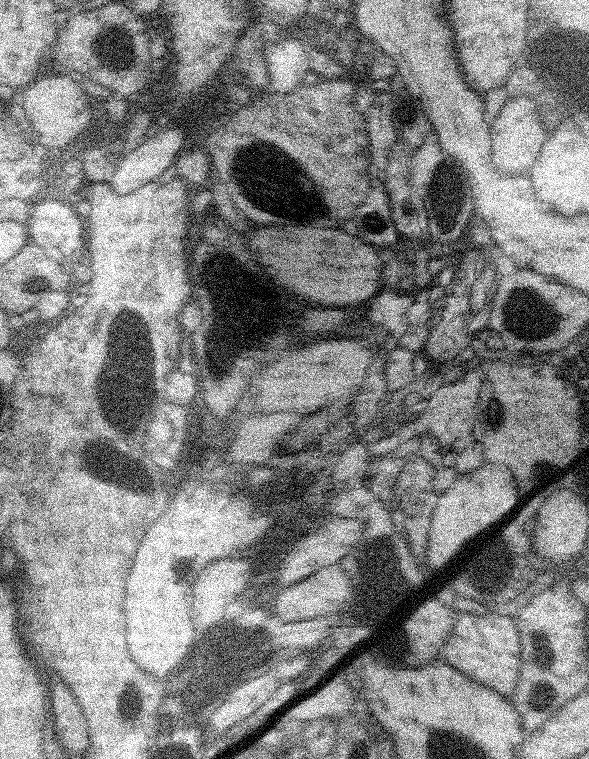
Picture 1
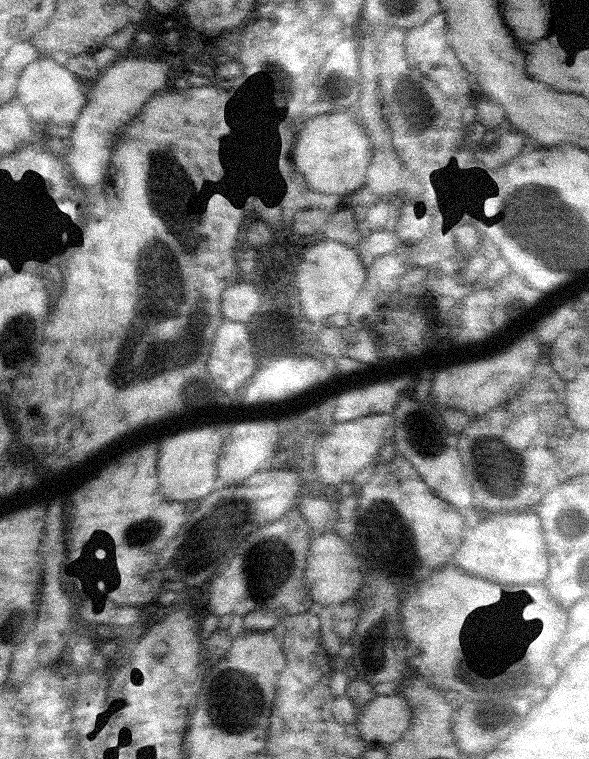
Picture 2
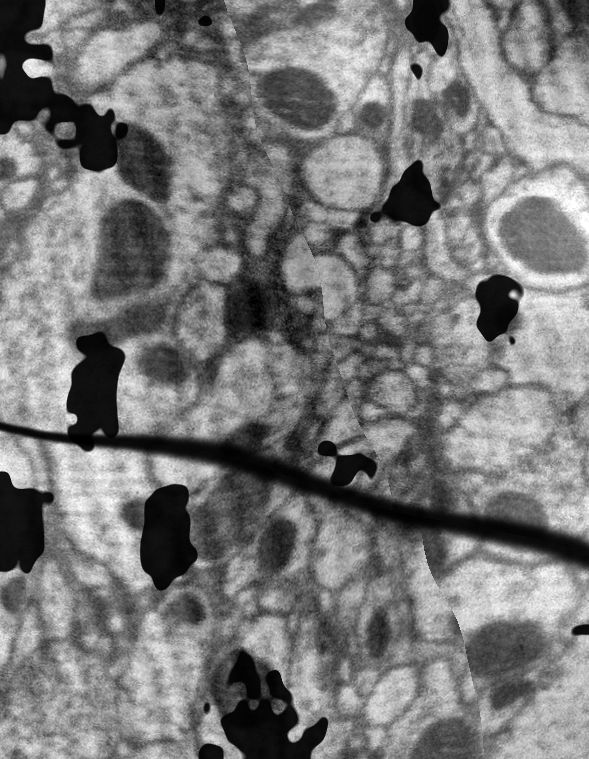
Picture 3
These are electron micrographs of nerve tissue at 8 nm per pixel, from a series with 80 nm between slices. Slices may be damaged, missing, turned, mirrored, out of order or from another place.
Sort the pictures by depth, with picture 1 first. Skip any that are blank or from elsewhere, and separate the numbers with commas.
1, 3, 2

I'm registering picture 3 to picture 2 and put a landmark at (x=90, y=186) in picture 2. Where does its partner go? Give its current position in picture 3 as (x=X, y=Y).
(x=51, y=161)

